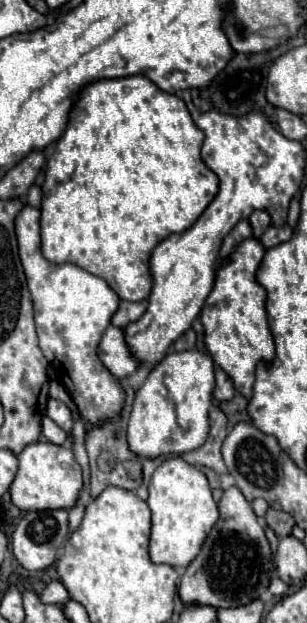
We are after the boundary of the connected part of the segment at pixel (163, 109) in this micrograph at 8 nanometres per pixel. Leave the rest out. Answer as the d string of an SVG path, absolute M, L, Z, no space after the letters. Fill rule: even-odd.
M125 76L125 78L115 78L115 80L99 80L89 84L81 94L77 104L71 110L69 116L69 124L65 128L65 132L61 134L61 138L55 144L55 150L51 152L51 156L47 158L47 170L45 170L45 184L43 184L43 206L41 206L41 250L43 256L49 262L55 264L75 264L99 278L103 278L109 288L113 288L121 300L129 300L129 302L141 302L145 298L149 298L151 288L153 288L153 278L151 278L151 270L149 270L149 258L153 248L165 240L167 236L175 234L175 232L183 232L187 230L199 216L201 212L209 206L209 202L215 198L217 188L219 188L219 180L217 176L205 166L205 162L201 160L201 144L205 140L205 134L195 126L185 102L179 96L173 96L169 92L159 90L147 76Z

